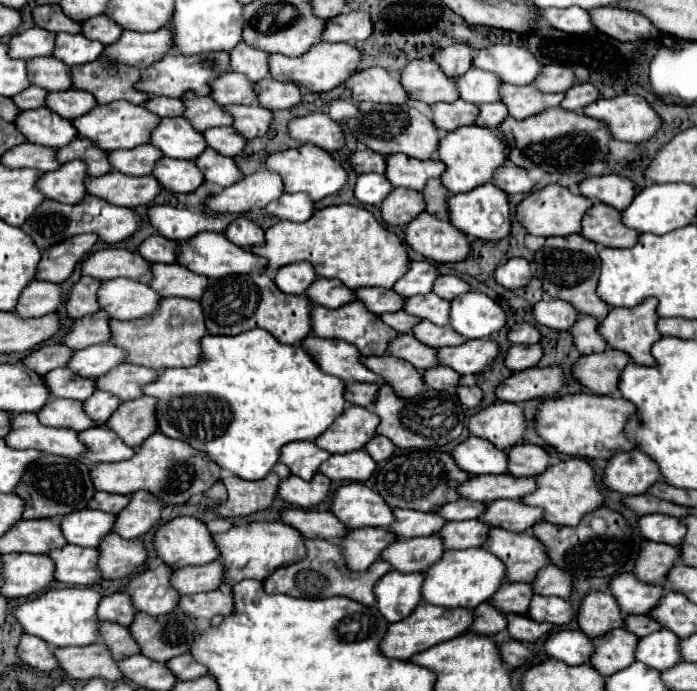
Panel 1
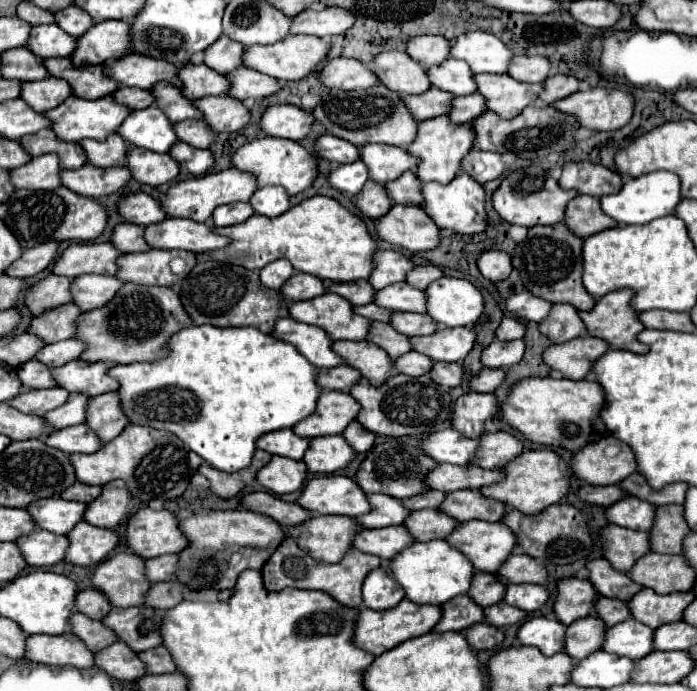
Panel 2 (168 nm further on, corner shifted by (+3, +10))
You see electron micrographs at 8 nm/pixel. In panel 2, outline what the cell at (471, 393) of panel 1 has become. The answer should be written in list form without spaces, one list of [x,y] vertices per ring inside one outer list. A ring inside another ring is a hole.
[[[433,364],[431,368],[431,378],[441,393],[447,393],[453,386],[461,384],[461,376],[463,368],[459,364]]]

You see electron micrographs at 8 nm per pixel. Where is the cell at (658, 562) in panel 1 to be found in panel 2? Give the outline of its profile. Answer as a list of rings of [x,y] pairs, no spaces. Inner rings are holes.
[[[607,524],[601,530],[603,558],[619,572],[629,572],[637,558],[649,552],[649,534],[615,524]]]

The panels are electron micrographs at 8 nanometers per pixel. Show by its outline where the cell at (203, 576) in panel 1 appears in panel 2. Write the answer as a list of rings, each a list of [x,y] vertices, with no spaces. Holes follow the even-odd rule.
[[[167,554],[167,556],[157,556],[145,560],[145,576],[149,582],[165,582],[175,578],[175,564],[177,556]]]

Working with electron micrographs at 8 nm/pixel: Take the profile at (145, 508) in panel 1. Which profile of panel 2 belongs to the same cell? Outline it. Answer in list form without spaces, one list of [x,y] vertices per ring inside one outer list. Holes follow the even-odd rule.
[[[111,480],[103,486],[99,498],[87,504],[87,512],[83,516],[85,522],[97,528],[115,528],[133,512],[135,500],[127,492],[121,480]]]

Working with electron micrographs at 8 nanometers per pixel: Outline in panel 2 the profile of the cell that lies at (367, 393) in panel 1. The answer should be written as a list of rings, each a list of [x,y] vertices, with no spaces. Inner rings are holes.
[[[341,364],[337,368],[323,368],[319,370],[317,374],[317,384],[321,384],[323,390],[343,390],[343,392],[349,392],[351,386],[361,378],[361,374],[347,366],[347,364]]]

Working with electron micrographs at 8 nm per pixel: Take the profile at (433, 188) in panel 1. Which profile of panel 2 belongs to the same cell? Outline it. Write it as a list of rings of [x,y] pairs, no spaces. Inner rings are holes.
[[[403,172],[403,176],[399,176],[399,180],[391,180],[391,184],[387,184],[385,190],[395,204],[419,206],[423,202],[421,180],[415,176],[415,172]]]

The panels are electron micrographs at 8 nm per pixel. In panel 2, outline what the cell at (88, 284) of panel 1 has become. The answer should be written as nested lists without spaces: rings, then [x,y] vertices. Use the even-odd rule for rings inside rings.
[[[49,274],[25,290],[25,306],[35,316],[67,302],[71,302],[71,292],[69,292],[69,278],[65,276]]]

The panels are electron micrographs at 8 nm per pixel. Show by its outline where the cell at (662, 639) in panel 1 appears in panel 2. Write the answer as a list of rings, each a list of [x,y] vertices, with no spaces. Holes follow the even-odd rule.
[[[635,618],[623,620],[623,624],[607,628],[601,650],[639,660],[653,652],[653,630]]]

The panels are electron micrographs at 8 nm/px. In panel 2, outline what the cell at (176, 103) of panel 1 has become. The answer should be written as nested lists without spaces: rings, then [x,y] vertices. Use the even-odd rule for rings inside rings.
[[[121,86],[119,90],[115,90],[111,94],[111,98],[131,110],[141,110],[141,108],[147,108],[155,102],[153,94],[149,90],[141,90],[141,88],[127,88],[127,86]]]

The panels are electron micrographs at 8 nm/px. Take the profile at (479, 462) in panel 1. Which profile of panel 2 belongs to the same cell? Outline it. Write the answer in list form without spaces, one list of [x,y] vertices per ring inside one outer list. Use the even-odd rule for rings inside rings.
[[[453,428],[431,432],[417,444],[417,448],[423,448],[423,452],[427,452],[427,456],[431,456],[435,462],[449,464],[469,464],[469,460],[475,456],[477,446],[477,440],[469,440]]]

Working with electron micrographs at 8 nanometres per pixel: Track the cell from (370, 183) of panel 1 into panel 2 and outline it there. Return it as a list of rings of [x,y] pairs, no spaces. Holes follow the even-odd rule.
[[[351,162],[351,164],[343,164],[337,166],[333,170],[329,170],[329,186],[347,194],[357,194],[363,184],[367,182],[369,174],[367,174],[367,166],[361,162]]]

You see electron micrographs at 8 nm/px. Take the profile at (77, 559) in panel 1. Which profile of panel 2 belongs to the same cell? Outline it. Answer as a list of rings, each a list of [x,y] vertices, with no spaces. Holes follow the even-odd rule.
[[[35,530],[29,532],[27,536],[19,536],[15,544],[19,546],[19,552],[29,566],[57,564],[65,558],[65,550],[67,550],[67,538],[47,530]]]

